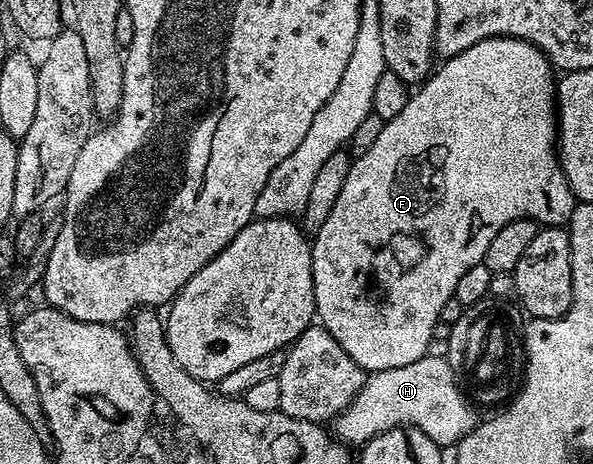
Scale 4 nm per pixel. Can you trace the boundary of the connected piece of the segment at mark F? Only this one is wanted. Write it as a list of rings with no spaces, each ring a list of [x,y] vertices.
[[[518,38],[479,40],[479,44],[471,44],[471,48],[459,52],[459,56],[444,59],[433,73],[410,93],[403,112],[384,123],[375,144],[371,144],[365,154],[352,159],[347,176],[343,180],[343,188],[339,191],[339,200],[335,200],[335,208],[331,208],[331,216],[327,216],[323,228],[319,228],[316,234],[312,235],[311,268],[316,317],[320,325],[325,326],[327,332],[339,342],[339,347],[365,372],[403,368],[403,364],[415,364],[415,360],[426,357],[427,344],[433,338],[433,329],[439,320],[439,312],[443,312],[443,304],[454,298],[455,284],[459,284],[463,272],[485,261],[487,244],[491,244],[495,232],[499,232],[503,224],[511,224],[511,220],[516,218],[529,218],[540,223],[542,227],[564,227],[571,220],[575,199],[573,189],[569,187],[569,181],[561,171],[555,78],[549,73],[549,60],[538,46]]]

